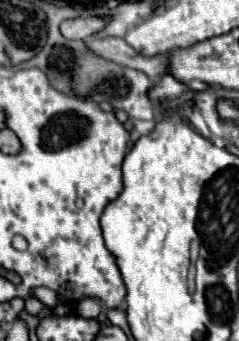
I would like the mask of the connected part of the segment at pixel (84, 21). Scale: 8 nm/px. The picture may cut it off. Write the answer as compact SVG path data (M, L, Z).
M78 17L78 19L68 19L60 25L60 33L66 39L86 39L98 33L106 25L106 19L100 17Z

